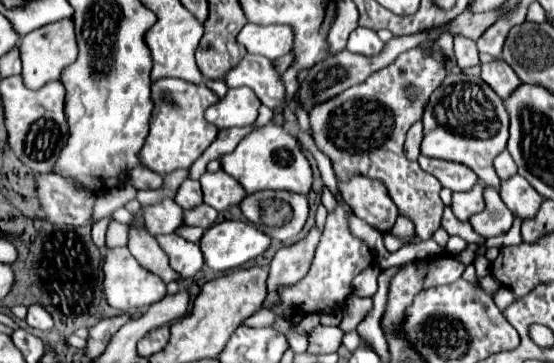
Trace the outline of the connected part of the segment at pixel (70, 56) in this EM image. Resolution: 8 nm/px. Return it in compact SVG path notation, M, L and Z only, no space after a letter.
M64 18L46 26L40 26L38 30L32 30L20 40L20 60L22 60L22 80L24 86L30 90L38 90L50 80L58 80L60 72L72 64L78 56L76 50L76 36L74 36L74 22L72 18Z

